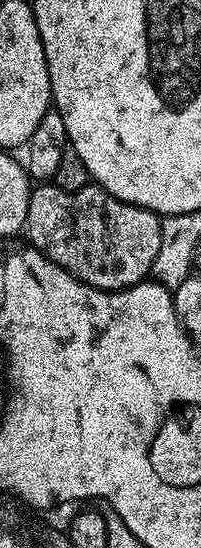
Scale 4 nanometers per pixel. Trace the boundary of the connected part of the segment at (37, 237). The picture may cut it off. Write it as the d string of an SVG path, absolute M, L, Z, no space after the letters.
M38 184L30 192L24 234L30 237L27 238L29 245L57 266L63 266L74 278L98 290L113 292L126 290L151 277L153 261L160 247L161 224L159 215L120 200L97 184L80 188L80 192L64 192L53 184Z

